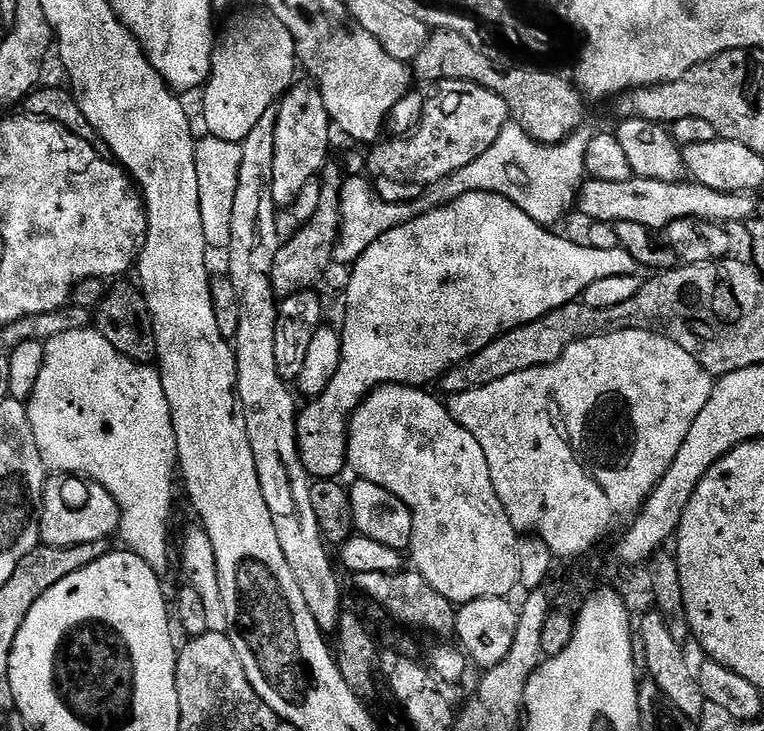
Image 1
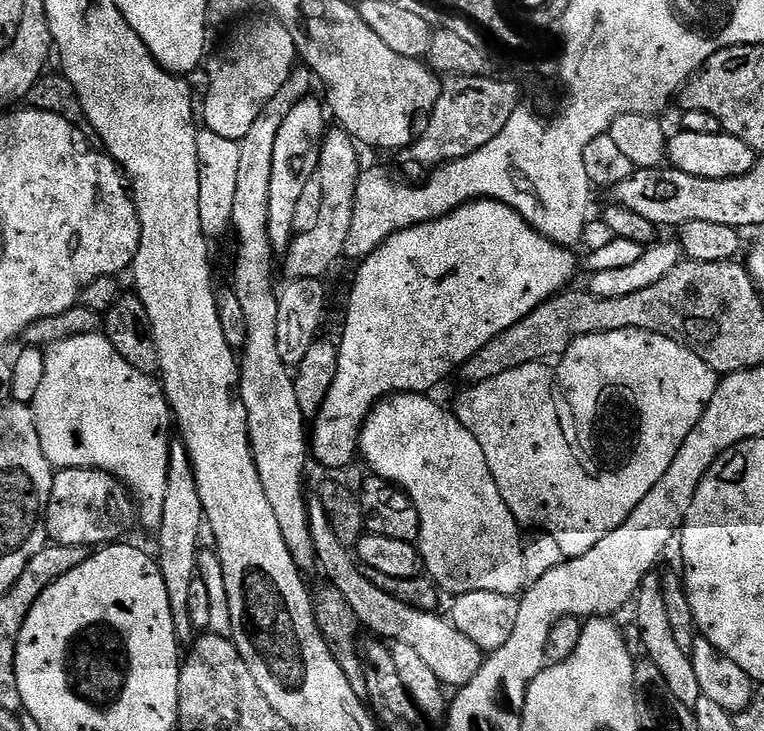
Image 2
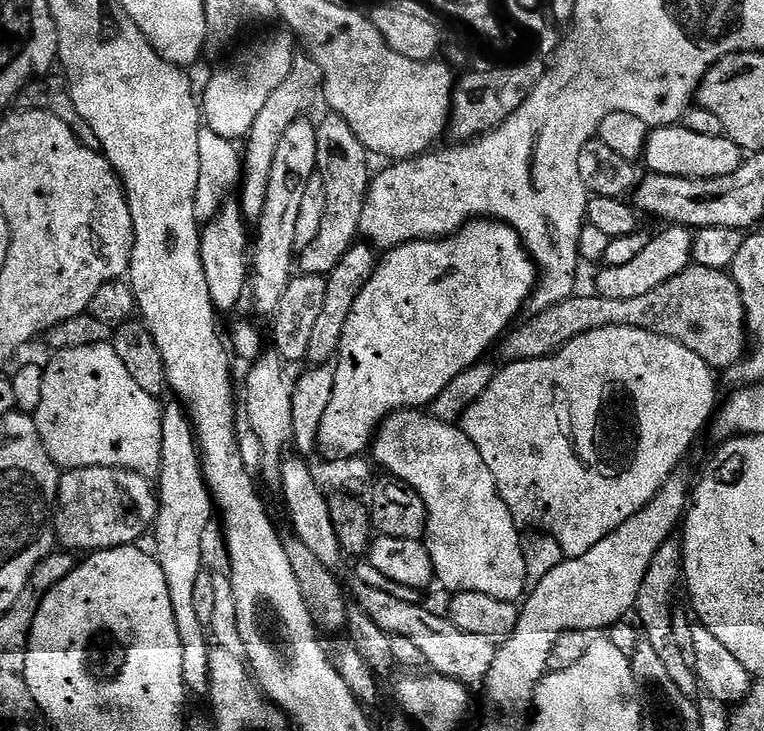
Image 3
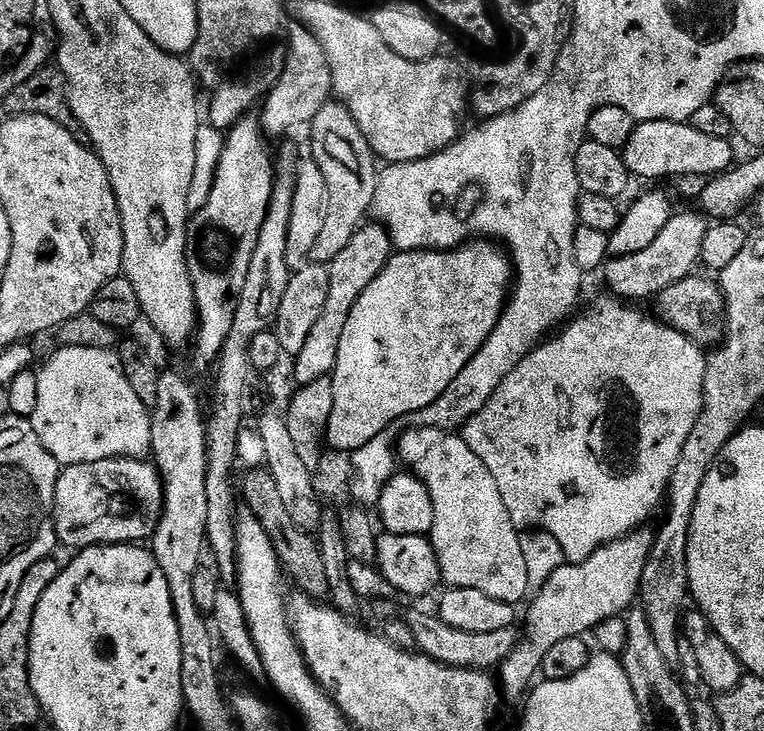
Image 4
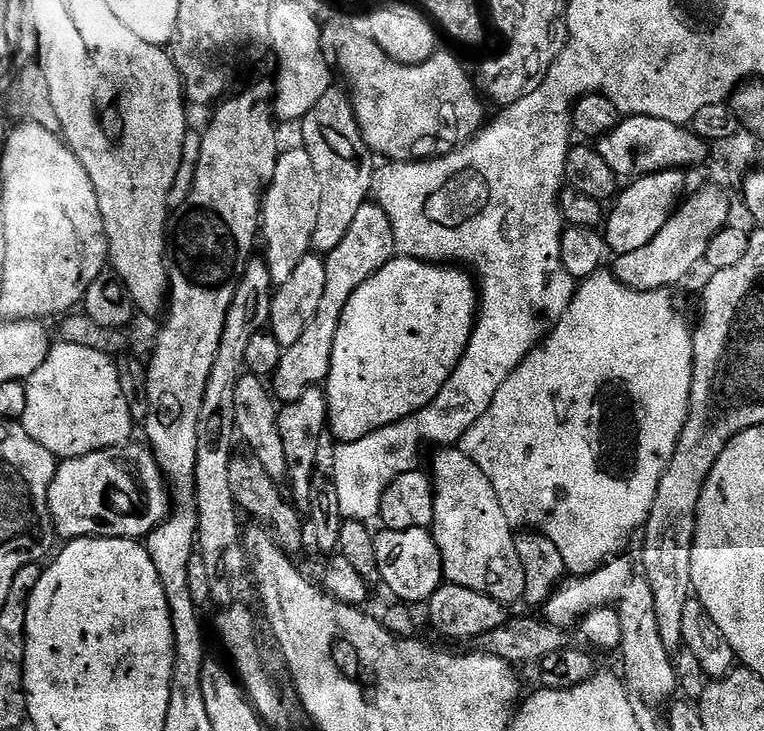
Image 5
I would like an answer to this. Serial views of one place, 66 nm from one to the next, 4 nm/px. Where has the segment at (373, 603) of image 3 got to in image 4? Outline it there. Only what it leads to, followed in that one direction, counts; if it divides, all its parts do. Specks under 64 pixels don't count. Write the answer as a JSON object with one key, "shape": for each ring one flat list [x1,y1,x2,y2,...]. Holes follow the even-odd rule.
{"shape":[[412,612,406,616,407,624,414,634,416,648,423,655,429,656,439,664,451,668,479,668,496,670,521,642,522,632,513,626,506,630,493,630,487,634,470,634,470,630,454,630,454,626,446,626,439,615,428,612]]}

